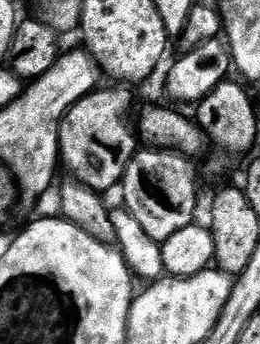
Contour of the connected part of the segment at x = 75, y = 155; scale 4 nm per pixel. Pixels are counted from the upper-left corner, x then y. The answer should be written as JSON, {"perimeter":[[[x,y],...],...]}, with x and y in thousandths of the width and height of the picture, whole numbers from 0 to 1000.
{"perimeter":[[[381,253],[288,299],[223,369],[223,442],[235,477],[269,488],[265,512],[338,549],[396,555],[458,535],[477,512],[477,480],[454,471],[454,442],[500,398],[485,349],[500,340],[500,302],[515,282],[496,256],[404,259]]]}

